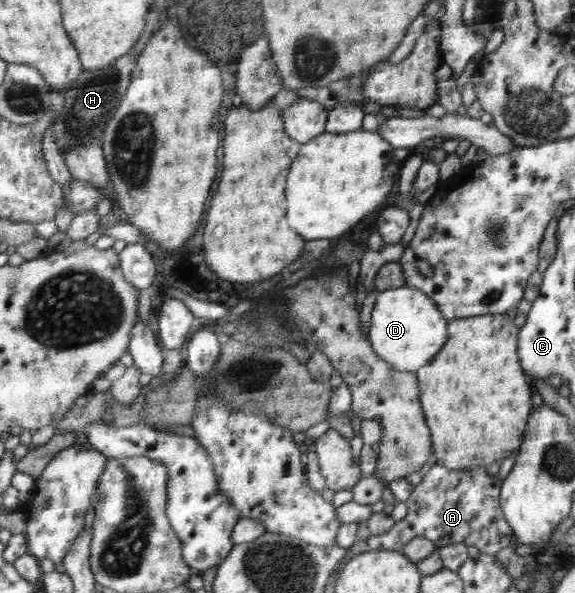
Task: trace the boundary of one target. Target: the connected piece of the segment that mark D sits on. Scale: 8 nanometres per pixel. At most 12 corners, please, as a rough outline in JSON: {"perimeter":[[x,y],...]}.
{"perimeter":[[422,290],[377,294],[368,337],[398,371],[441,352],[448,321]]}

